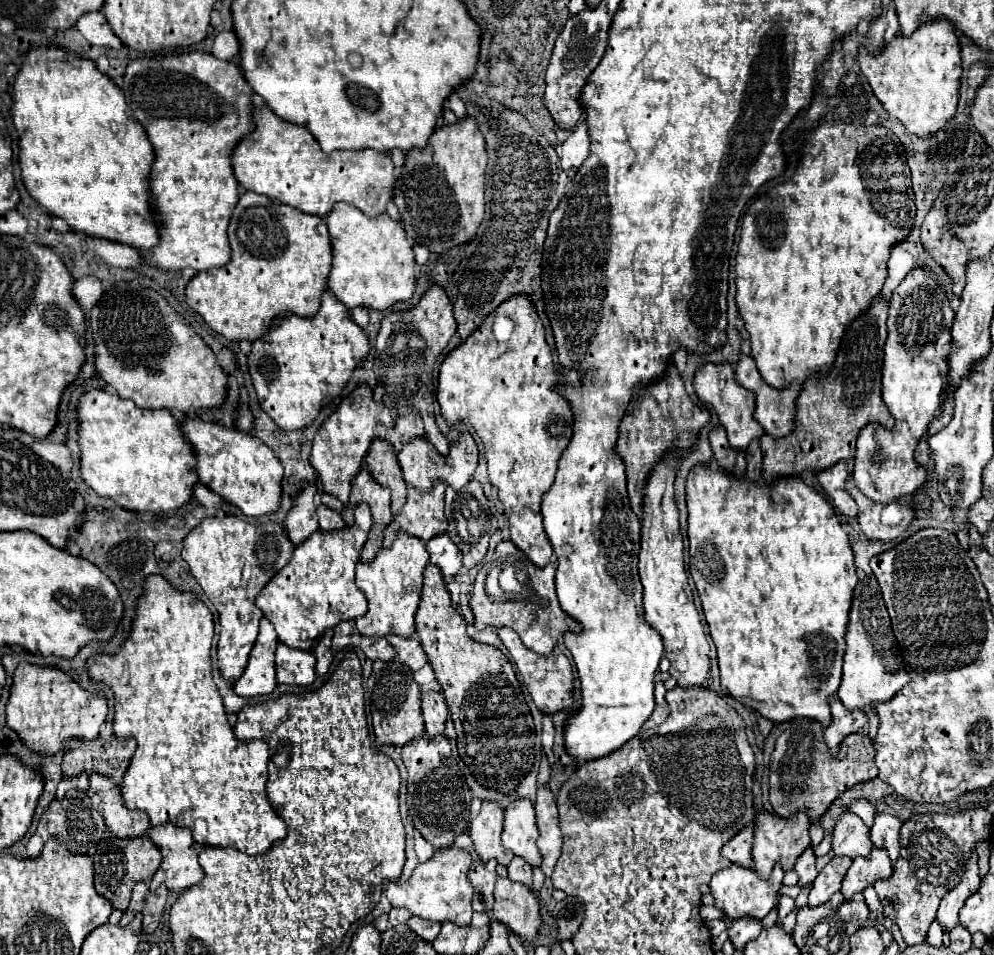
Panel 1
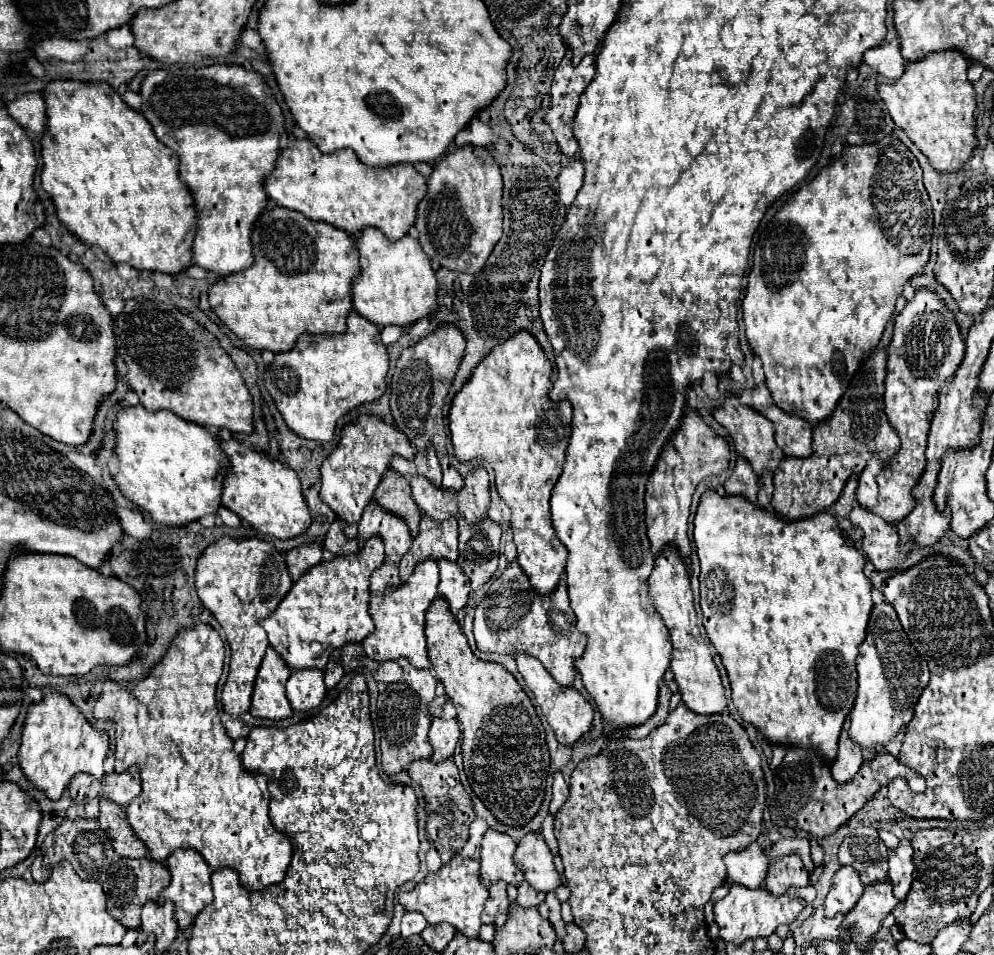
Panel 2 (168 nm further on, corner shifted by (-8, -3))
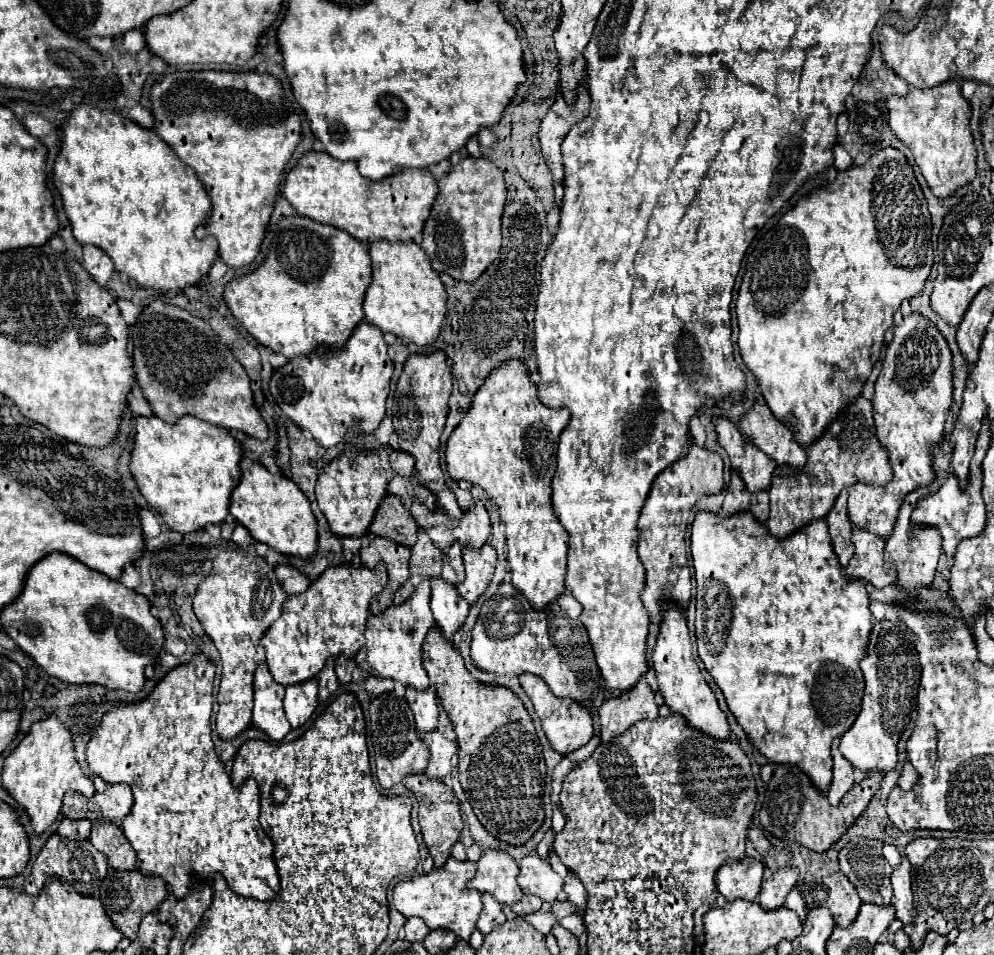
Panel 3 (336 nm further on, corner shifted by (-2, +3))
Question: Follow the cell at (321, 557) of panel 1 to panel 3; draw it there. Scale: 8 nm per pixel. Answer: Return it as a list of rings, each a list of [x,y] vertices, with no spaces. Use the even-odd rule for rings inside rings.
[[[378,563],[378,567],[374,569],[368,569],[364,565],[356,569],[348,565],[338,565],[338,567],[328,567],[318,579],[310,583],[310,587],[304,593],[288,595],[282,605],[280,619],[276,619],[260,639],[260,645],[266,649],[266,665],[272,677],[282,685],[292,685],[316,677],[328,657],[338,657],[338,655],[354,657],[356,651],[364,645],[364,627],[366,627],[370,599],[384,589],[384,583],[386,583],[384,563]]]

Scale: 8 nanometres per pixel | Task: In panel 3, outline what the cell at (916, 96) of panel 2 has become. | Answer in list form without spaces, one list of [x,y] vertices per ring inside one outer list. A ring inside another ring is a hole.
[[[948,79],[946,83],[930,89],[910,87],[904,97],[888,95],[886,107],[890,129],[906,147],[910,147],[920,173],[924,175],[936,197],[948,197],[958,187],[974,179],[976,145],[970,131],[972,109],[970,103],[964,99],[960,83],[956,79]]]

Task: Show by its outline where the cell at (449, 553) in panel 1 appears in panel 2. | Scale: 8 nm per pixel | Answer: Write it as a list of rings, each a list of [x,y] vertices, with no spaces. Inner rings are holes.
[[[438,561],[440,567],[440,585],[438,585],[438,597],[442,597],[450,611],[456,615],[460,609],[466,607],[468,593],[470,593],[470,581],[460,571],[458,563],[452,561]]]

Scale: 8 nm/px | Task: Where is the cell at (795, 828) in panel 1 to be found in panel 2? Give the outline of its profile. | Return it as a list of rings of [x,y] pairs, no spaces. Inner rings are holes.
[[[788,855],[782,857],[780,861],[772,861],[770,869],[768,869],[768,877],[766,877],[766,889],[774,895],[780,897],[784,895],[788,889],[796,889],[796,887],[806,887],[808,881],[808,871],[802,865],[798,855]]]

